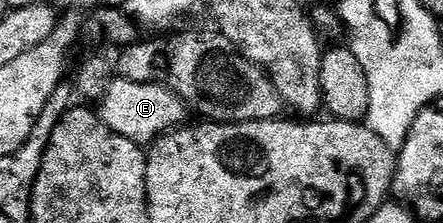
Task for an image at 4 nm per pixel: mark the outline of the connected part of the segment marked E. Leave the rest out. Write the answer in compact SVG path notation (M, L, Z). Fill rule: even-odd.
M117 77L103 94L101 106L104 125L113 129L113 133L121 133L129 141L140 145L150 145L162 135L168 134L169 129L182 128L188 122L188 104L174 89L162 82L138 83Z

